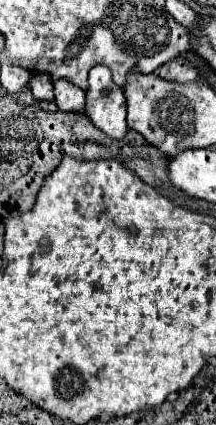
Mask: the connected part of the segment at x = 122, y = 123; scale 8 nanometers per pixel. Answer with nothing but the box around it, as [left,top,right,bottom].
[86,67,126,139]

